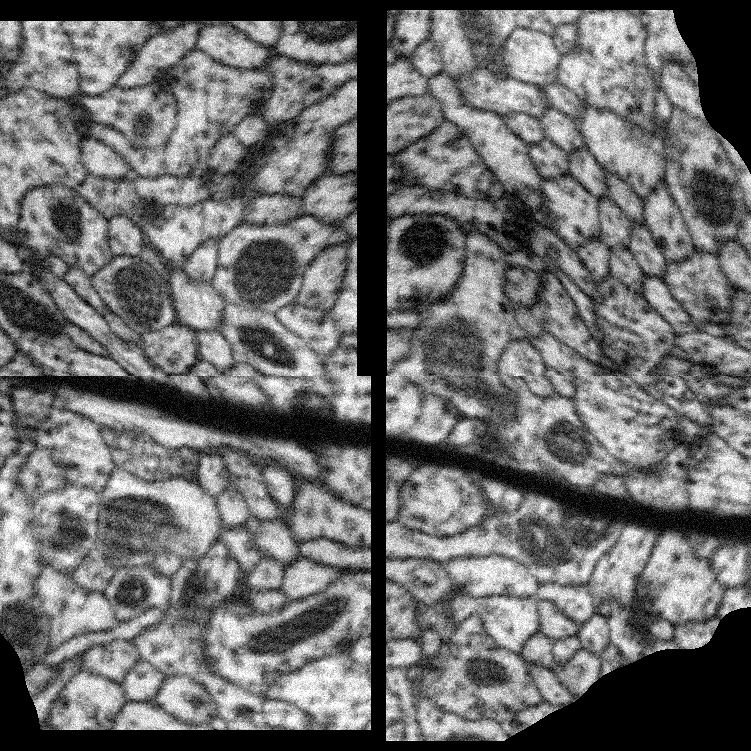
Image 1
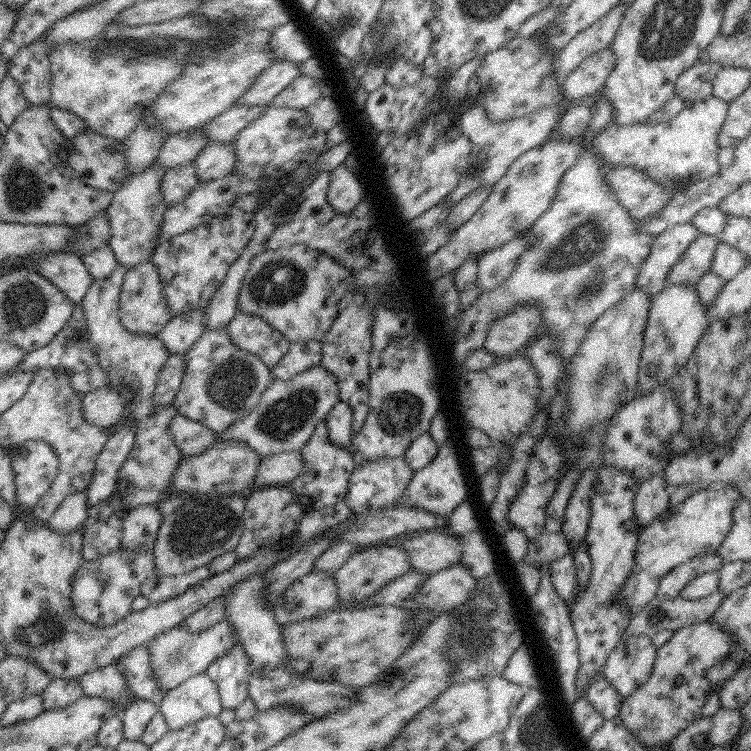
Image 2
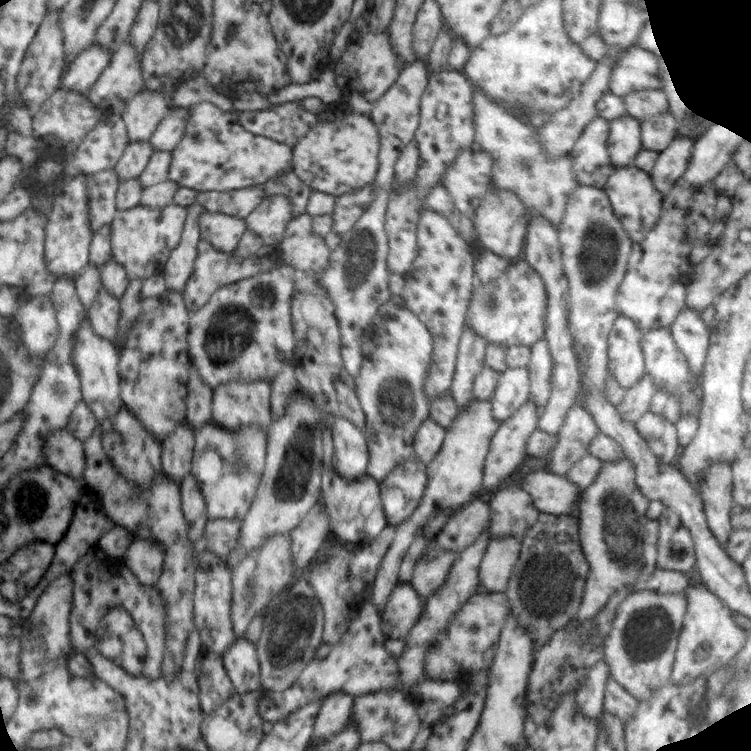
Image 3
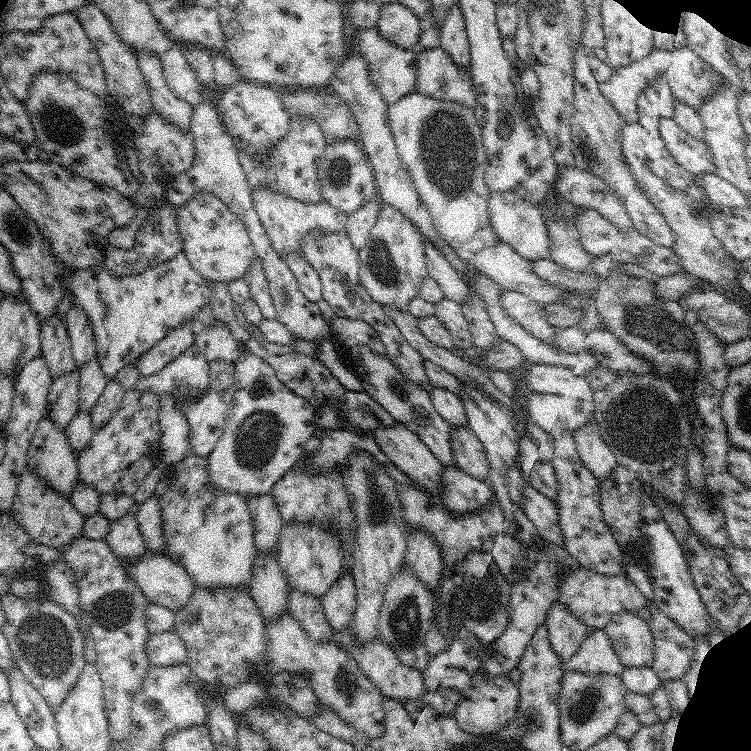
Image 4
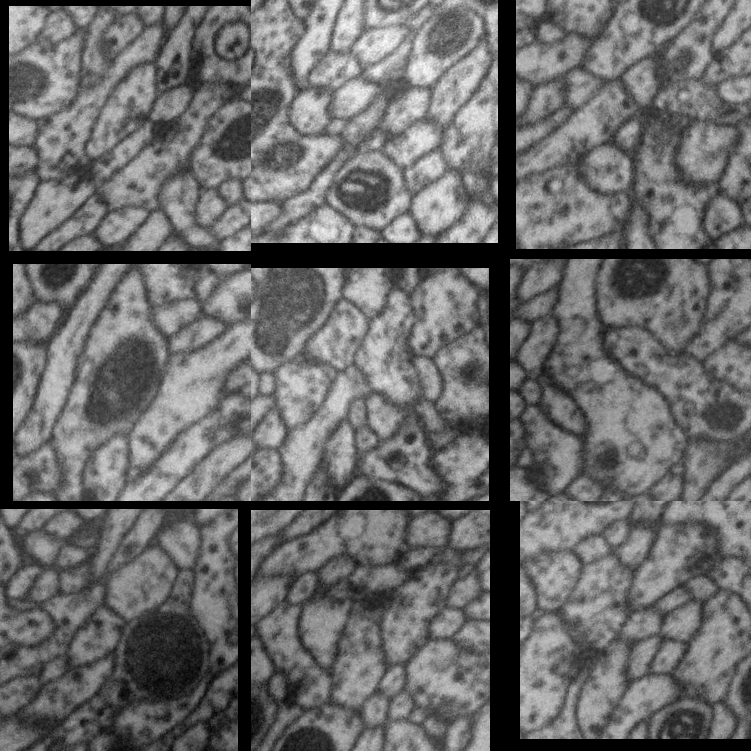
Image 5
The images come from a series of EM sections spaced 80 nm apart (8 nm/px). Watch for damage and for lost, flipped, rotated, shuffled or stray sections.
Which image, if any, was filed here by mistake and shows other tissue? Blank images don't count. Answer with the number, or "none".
none

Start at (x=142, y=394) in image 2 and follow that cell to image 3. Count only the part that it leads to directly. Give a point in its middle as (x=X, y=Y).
(x=159, y=512)

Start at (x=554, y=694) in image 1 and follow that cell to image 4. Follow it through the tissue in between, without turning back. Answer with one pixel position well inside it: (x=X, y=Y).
(x=454, y=32)

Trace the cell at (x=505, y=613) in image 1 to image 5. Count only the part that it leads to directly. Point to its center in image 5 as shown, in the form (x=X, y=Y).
(x=171, y=318)

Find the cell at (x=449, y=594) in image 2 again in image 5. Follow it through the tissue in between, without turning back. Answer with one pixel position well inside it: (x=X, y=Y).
(x=97, y=640)

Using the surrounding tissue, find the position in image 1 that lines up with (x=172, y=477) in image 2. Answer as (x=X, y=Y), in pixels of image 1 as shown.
(x=170, y=252)

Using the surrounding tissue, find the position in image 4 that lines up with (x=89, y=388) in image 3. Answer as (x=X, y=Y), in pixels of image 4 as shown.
(x=142, y=587)

